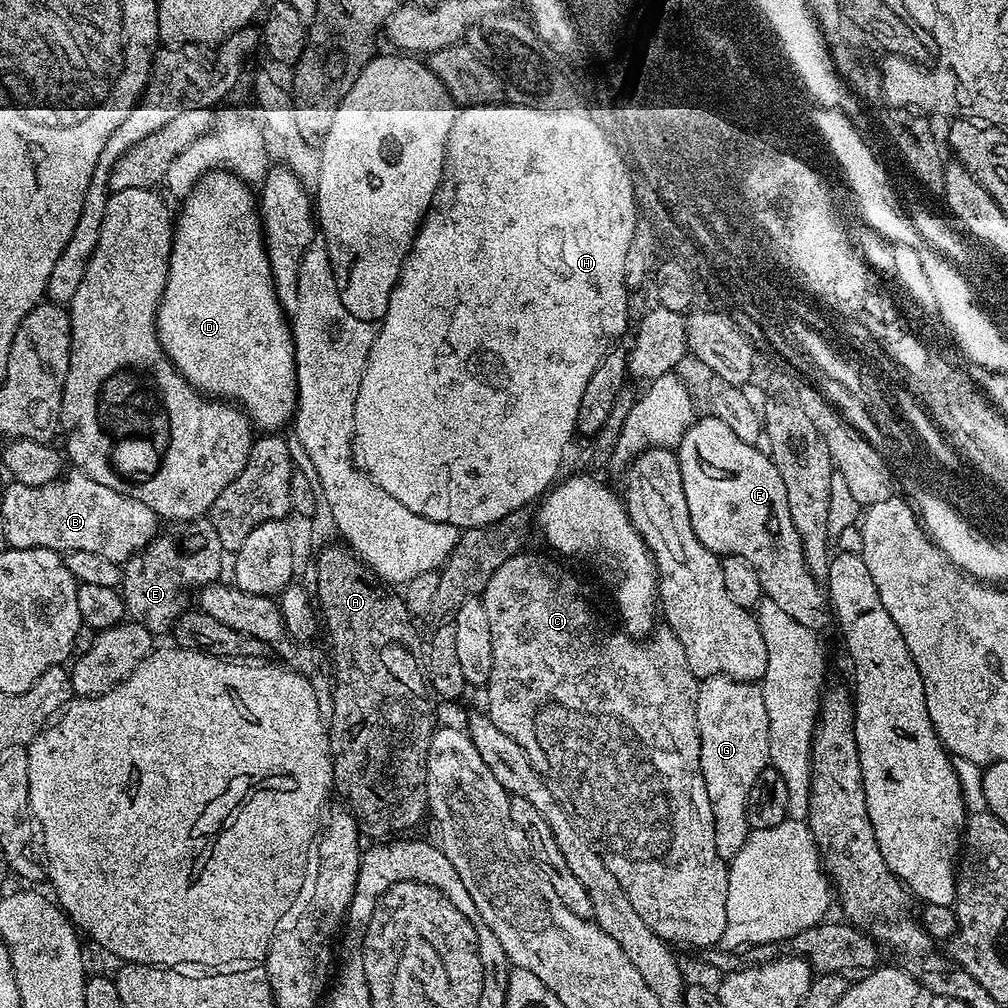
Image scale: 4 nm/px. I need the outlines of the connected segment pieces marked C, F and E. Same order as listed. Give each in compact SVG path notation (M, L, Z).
M521 550L514 558L502 562L502 566L494 570L494 578L486 582L486 590L482 597L490 621L490 646L494 646L494 666L490 670L490 678L486 685L488 691L486 715L492 719L494 726L498 726L498 730L502 730L502 734L514 738L514 742L518 742L518 746L526 750L526 758L530 758L534 770L538 770L546 786L550 786L558 803L564 805L593 837L601 836L605 849L612 848L606 852L608 869L626 890L630 903L634 910L638 910L642 922L646 922L646 926L650 926L654 934L658 934L673 946L693 944L696 948L704 948L703 950L711 949L719 945L726 930L728 864L714 846L714 810L706 794L706 782L702 778L700 765L698 734L700 681L690 670L690 662L686 662L686 650L667 626L661 626L653 634L652 640L644 640L641 644L631 640L624 632L603 632L599 622L592 617L591 606L584 601L584 596L580 593L580 584L576 581L575 574L567 572L559 564L561 561L551 555L548 557L540 552L528 551Z
M711 414L701 415L688 426L684 437L675 449L676 457L682 470L682 490L686 490L686 506L690 510L690 526L694 526L694 534L698 534L698 542L706 546L706 550L725 556L746 558L750 566L758 574L761 593L767 599L778 602L784 613L790 614L802 622L802 626L813 630L821 630L830 624L830 605L826 599L825 589L821 581L815 580L804 561L802 542L798 530L794 530L794 522L790 518L790 506L786 506L786 486L782 486L782 477L774 466L767 451L755 444L742 442L722 418Z
M201 518L190 520L179 525L180 532L168 532L157 535L156 539L144 547L141 552L123 561L122 564L122 595L124 598L124 611L135 623L140 624L153 634L171 633L176 619L186 611L184 595L193 588L199 590L207 584L217 583L221 579L220 571L225 571L226 553L222 542L218 542L218 534L214 530L211 519Z

